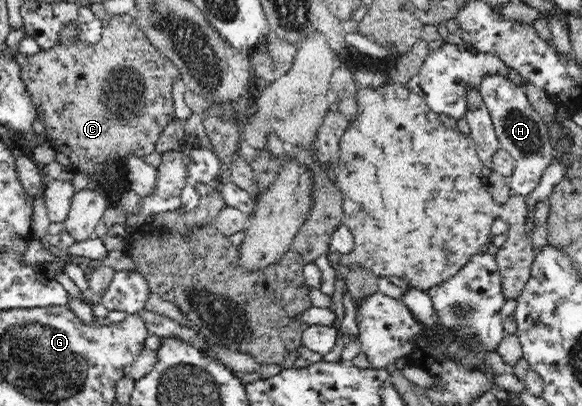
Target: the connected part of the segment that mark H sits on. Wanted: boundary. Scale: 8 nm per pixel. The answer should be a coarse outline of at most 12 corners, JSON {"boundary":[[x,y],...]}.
{"boundary":[[511,79],[479,91],[500,148],[512,192],[527,196],[553,164],[547,125]]}

